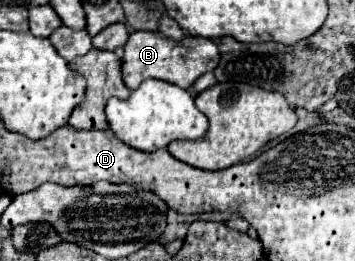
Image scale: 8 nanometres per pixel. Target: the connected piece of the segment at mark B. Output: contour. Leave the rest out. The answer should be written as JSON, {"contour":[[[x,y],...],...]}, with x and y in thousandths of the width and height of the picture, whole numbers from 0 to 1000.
{"contour":[[[389,115],[389,123],[372,123],[361,161],[349,169],[344,299],[366,345],[383,345],[394,330],[394,314],[411,299],[485,314],[485,322],[530,345],[552,314],[552,299],[563,299],[580,276],[597,276],[614,253],[614,230],[620,230],[620,199],[614,199],[614,169],[603,153],[524,138],[518,153],[496,161],[485,146],[456,138],[451,123]]]}

